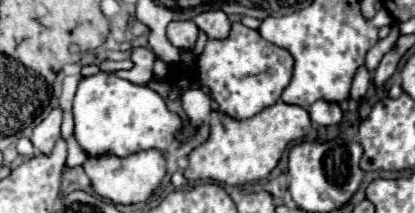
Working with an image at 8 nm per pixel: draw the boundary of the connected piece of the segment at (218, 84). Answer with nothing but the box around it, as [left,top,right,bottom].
[171,23,295,119]

